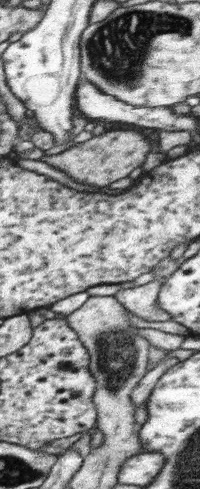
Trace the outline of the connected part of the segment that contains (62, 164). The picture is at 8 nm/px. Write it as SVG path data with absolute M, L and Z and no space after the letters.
M107 127L106 132L100 136L93 136L82 143L75 144L61 153L48 155L42 161L56 167L56 170L64 172L69 178L80 185L94 185L94 187L106 187L118 179L127 177L132 171L140 167L147 159L152 145L148 139L144 139L136 131L112 129Z

